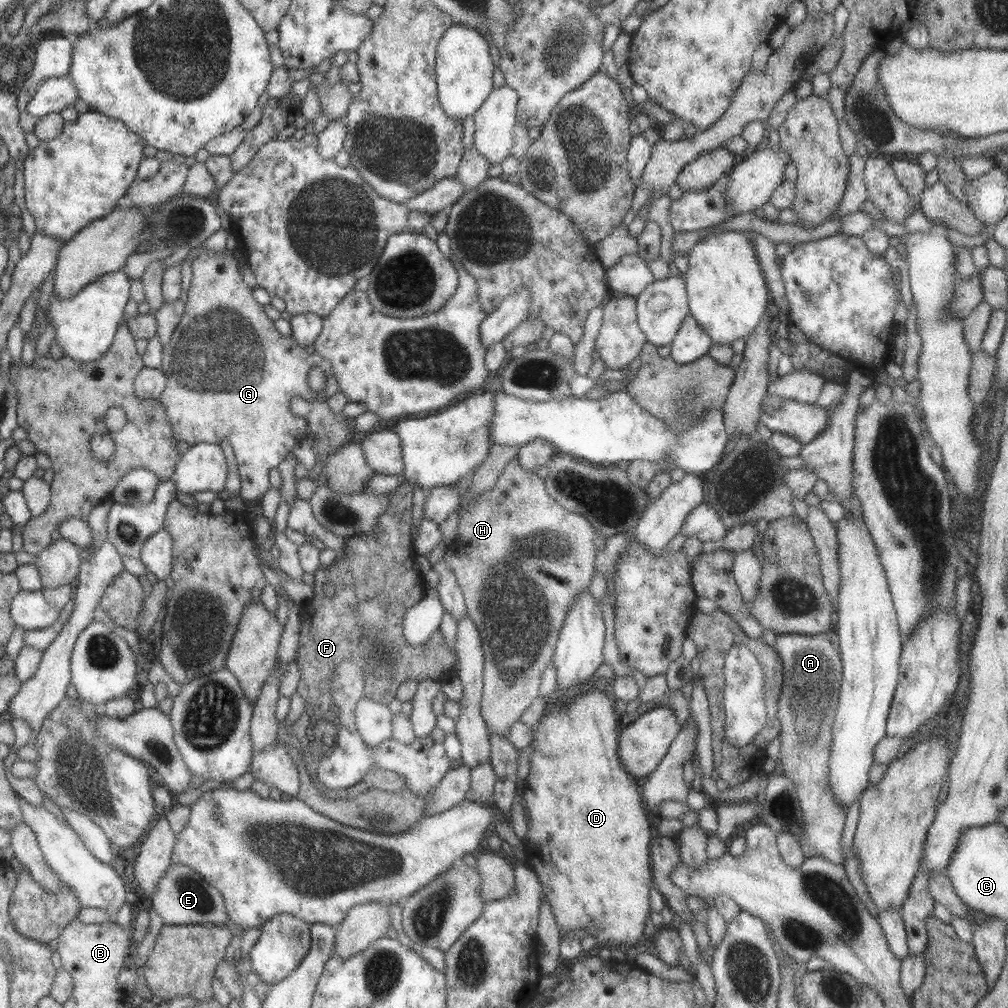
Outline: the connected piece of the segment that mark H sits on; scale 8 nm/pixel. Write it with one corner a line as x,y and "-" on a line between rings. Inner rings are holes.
516,459
512,460
502,470
494,487
490,488
488,492
480,494
480,496
468,506
468,510
461,510
460,514
459,535
455,542
447,547
446,554
442,559
447,562
447,566
456,570
455,573
464,592
468,606
468,616
478,629
478,632
480,632
484,658
486,658
483,666
482,715
487,723
488,732
492,735
496,734
498,737
507,737
507,734
511,732
515,722
520,721
520,716
524,714
524,711
539,696
541,678
549,662
553,660
555,646
559,639
559,632
564,619
568,615
568,608
574,604
576,594
580,594
582,590
588,589
595,570
595,558
598,554
594,543
598,533
596,533
596,530
594,530
594,527
592,527
592,524
588,522
586,517
576,514
576,512
566,511
555,499
552,499
546,491
543,478
538,477
534,472
524,470

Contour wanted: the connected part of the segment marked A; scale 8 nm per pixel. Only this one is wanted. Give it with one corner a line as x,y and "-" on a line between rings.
832,631
820,634
783,634
775,638
776,649
783,666
782,692
777,704
777,717
780,723
780,764
782,772
794,785
799,807
805,822
805,830
800,838
803,854
808,858
822,856
836,864
843,863
841,838
847,810
831,793
828,784
830,741
832,725
842,680
842,665

